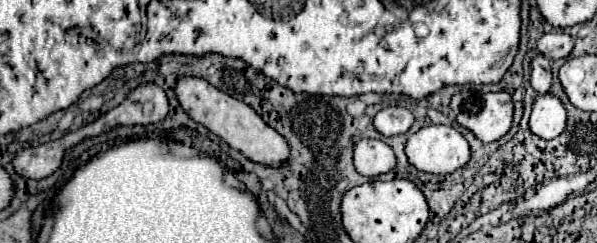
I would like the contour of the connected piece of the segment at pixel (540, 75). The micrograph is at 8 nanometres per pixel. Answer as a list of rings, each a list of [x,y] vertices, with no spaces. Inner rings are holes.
[[[537,53],[531,61],[531,87],[541,95],[551,87],[551,65],[549,59],[545,59],[541,53]]]

